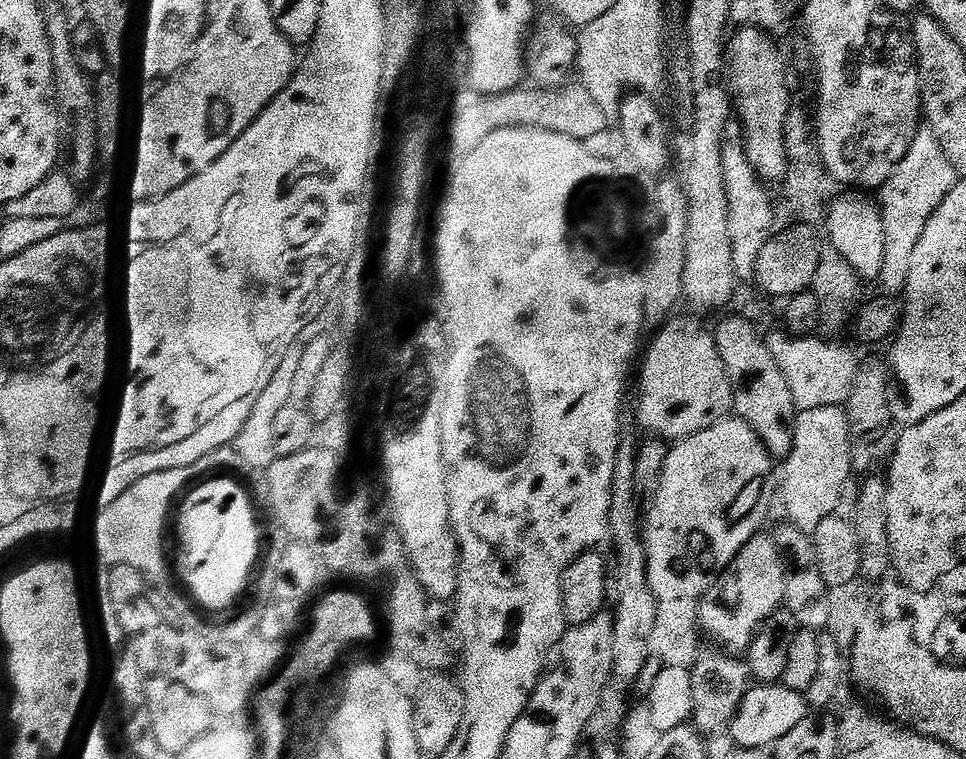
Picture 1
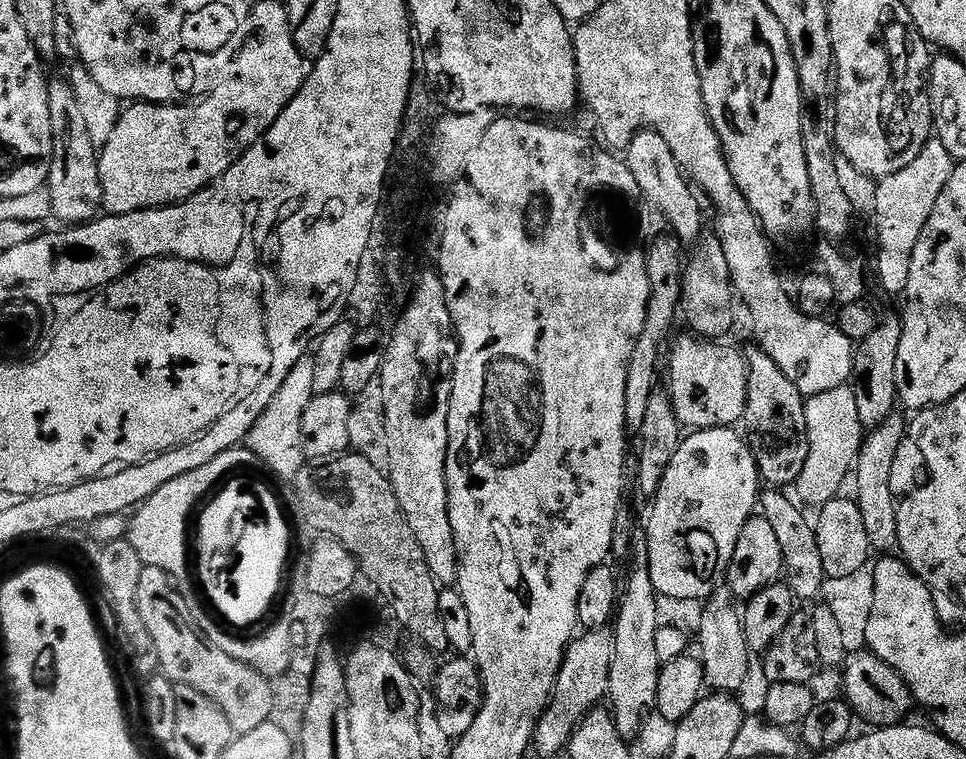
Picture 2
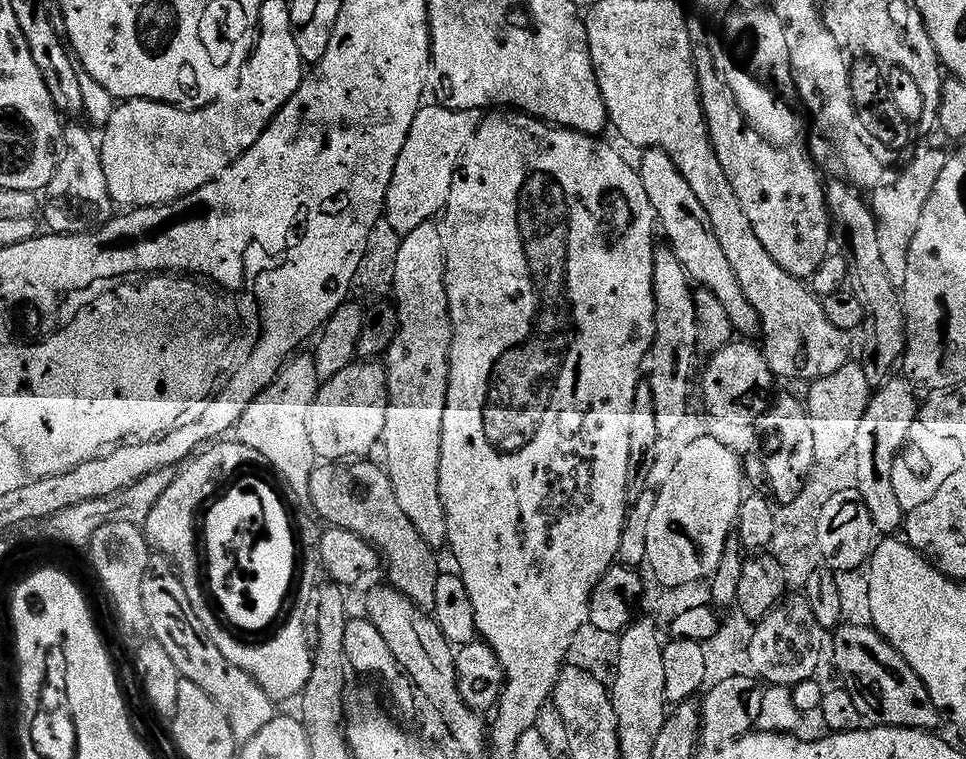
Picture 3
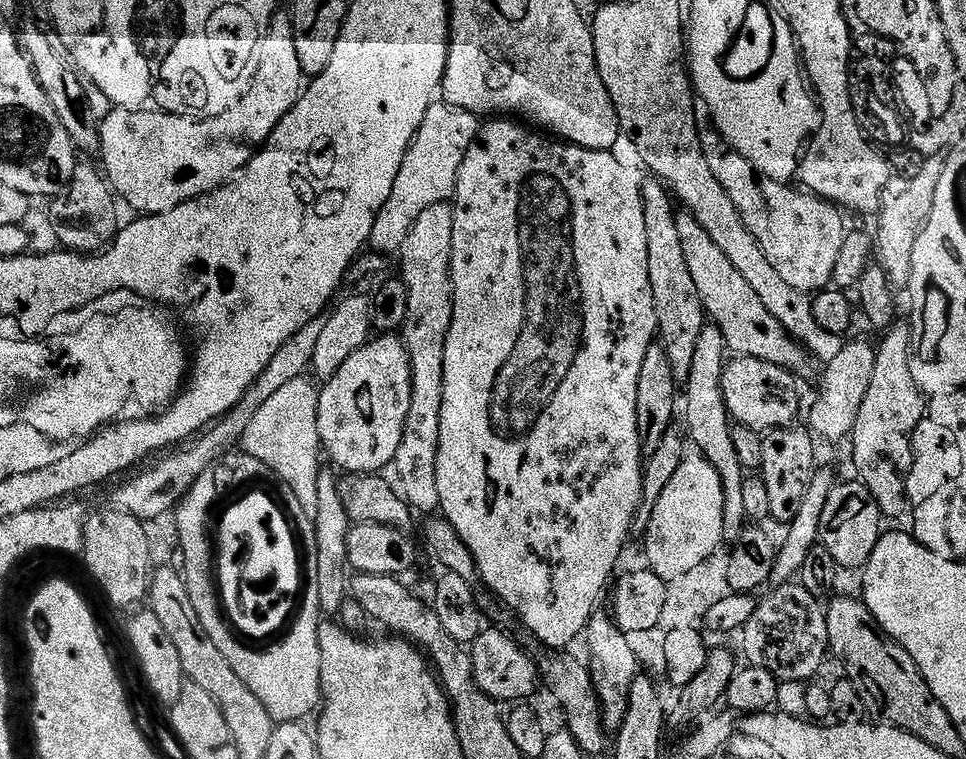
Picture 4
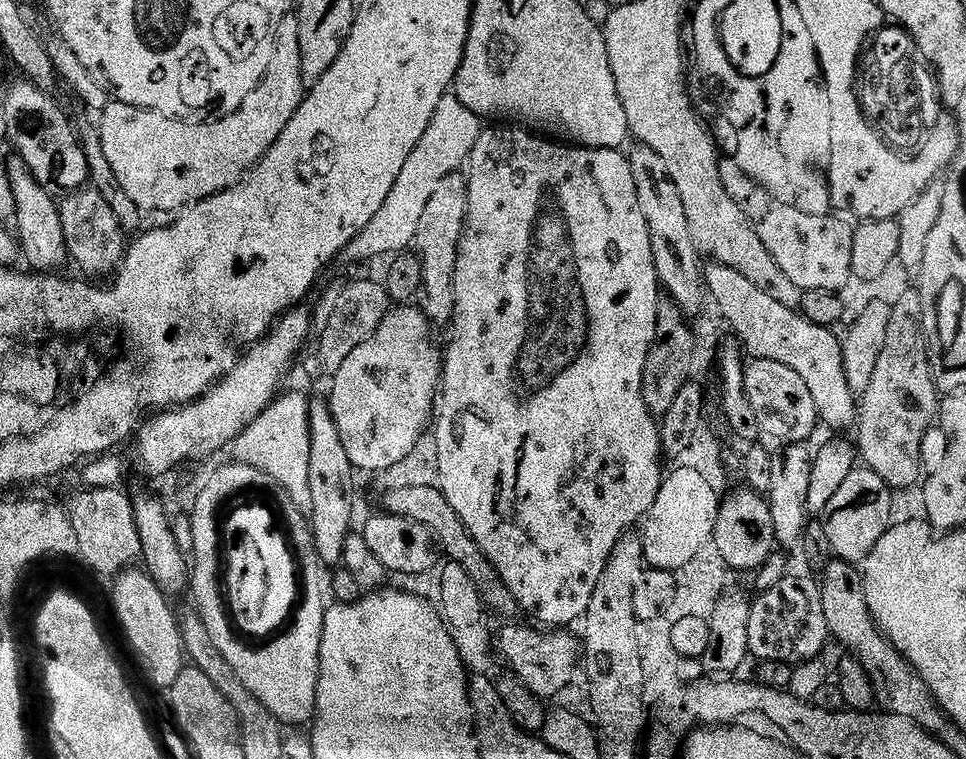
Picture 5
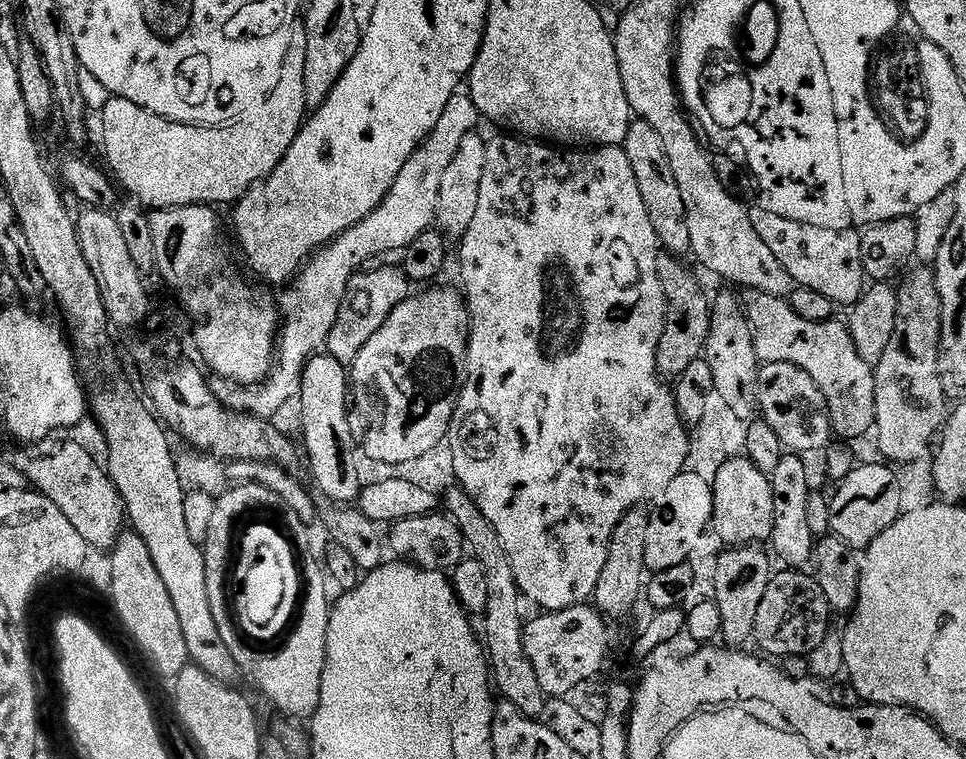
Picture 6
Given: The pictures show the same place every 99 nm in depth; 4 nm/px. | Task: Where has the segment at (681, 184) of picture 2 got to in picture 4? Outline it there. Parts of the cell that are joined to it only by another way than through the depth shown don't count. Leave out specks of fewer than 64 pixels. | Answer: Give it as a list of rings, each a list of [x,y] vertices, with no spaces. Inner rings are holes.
[[[687,210],[677,211],[676,221],[690,278],[694,278],[694,286],[698,286],[698,298],[702,298],[707,319],[722,330],[729,353],[758,358],[793,374],[806,371],[808,360],[810,361],[808,349],[784,329],[782,322],[778,322],[778,318],[774,318],[774,314],[770,314],[766,306],[762,306],[762,298],[758,298],[758,294],[754,294],[750,287],[750,282],[746,282],[746,278],[742,278],[742,274],[734,270],[730,258],[722,254],[714,238],[710,238],[710,234],[702,230],[702,222],[698,222],[698,218],[694,218]]]

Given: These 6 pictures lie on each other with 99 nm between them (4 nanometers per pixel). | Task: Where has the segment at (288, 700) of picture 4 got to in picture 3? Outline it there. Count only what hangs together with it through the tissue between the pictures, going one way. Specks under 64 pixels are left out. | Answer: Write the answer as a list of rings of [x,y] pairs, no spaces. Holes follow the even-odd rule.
[[[228,439],[205,447],[176,472],[170,490],[166,490],[162,498],[158,498],[158,506],[150,510],[150,518],[142,525],[142,531],[148,537],[149,545],[172,561],[172,566],[186,589],[186,598],[190,598],[190,607],[198,622],[202,622],[202,630],[206,630],[210,642],[214,642],[214,646],[218,646],[218,650],[222,650],[222,654],[230,658],[234,666],[246,670],[246,674],[250,674],[250,678],[254,678],[254,682],[258,682],[258,686],[266,690],[273,702],[295,701],[310,682],[314,651],[309,629],[300,632],[300,616],[296,616],[296,620],[288,624],[288,632],[284,632],[284,636],[280,636],[276,644],[268,644],[268,648],[240,648],[240,644],[232,644],[232,640],[228,640],[228,636],[224,636],[224,632],[216,628],[216,620],[208,616],[208,608],[204,608],[204,596],[200,596],[200,580],[196,580],[196,552],[192,552],[192,508],[216,508],[224,502],[225,497],[232,495],[233,489],[244,483],[258,483],[264,485],[264,488],[272,484],[271,473],[266,471],[269,467],[266,458],[258,454],[257,450],[252,450],[235,439]]]

